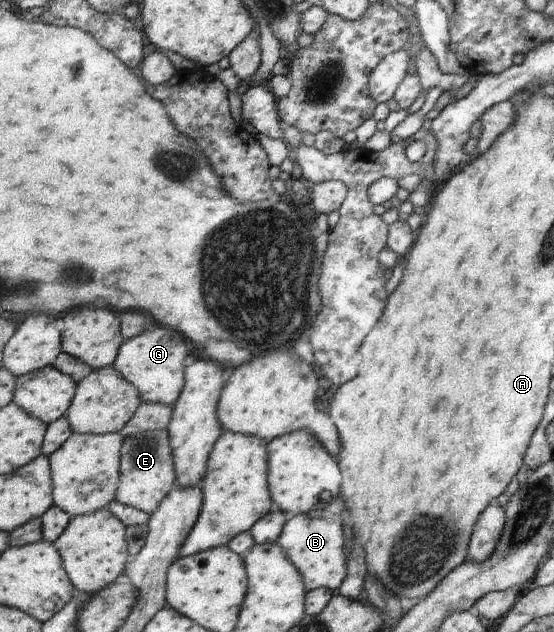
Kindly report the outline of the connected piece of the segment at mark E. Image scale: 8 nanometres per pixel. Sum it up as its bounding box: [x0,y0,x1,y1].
[117,403,175,514]

